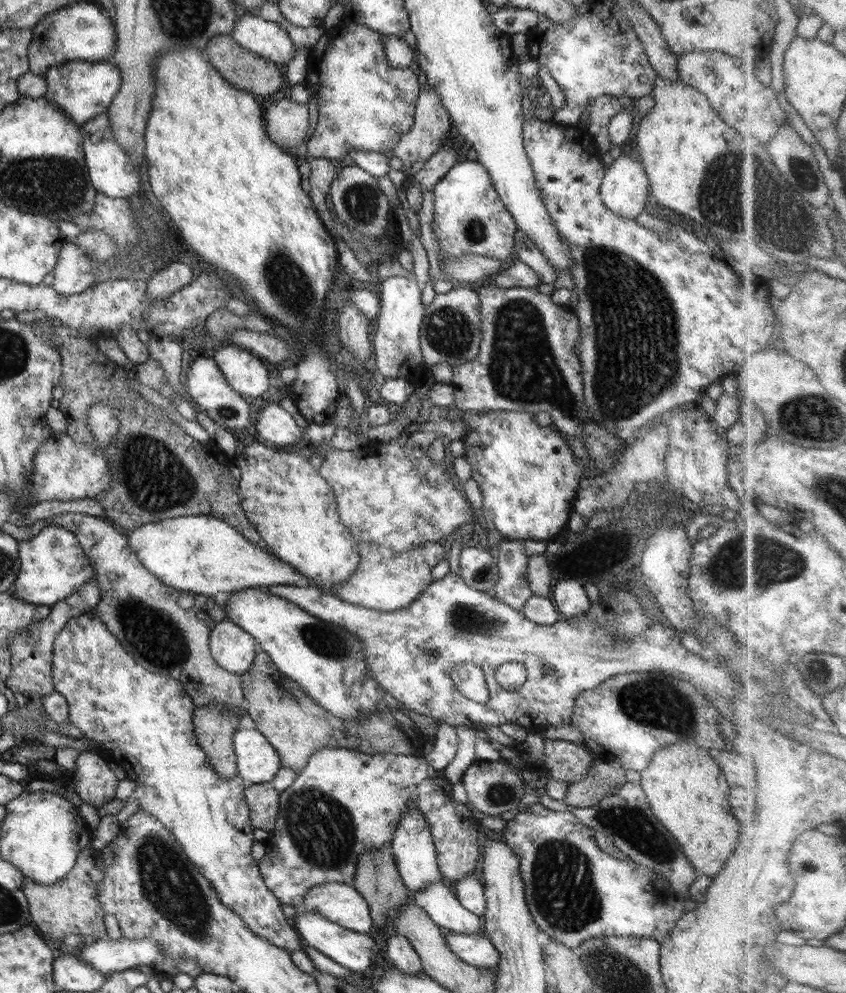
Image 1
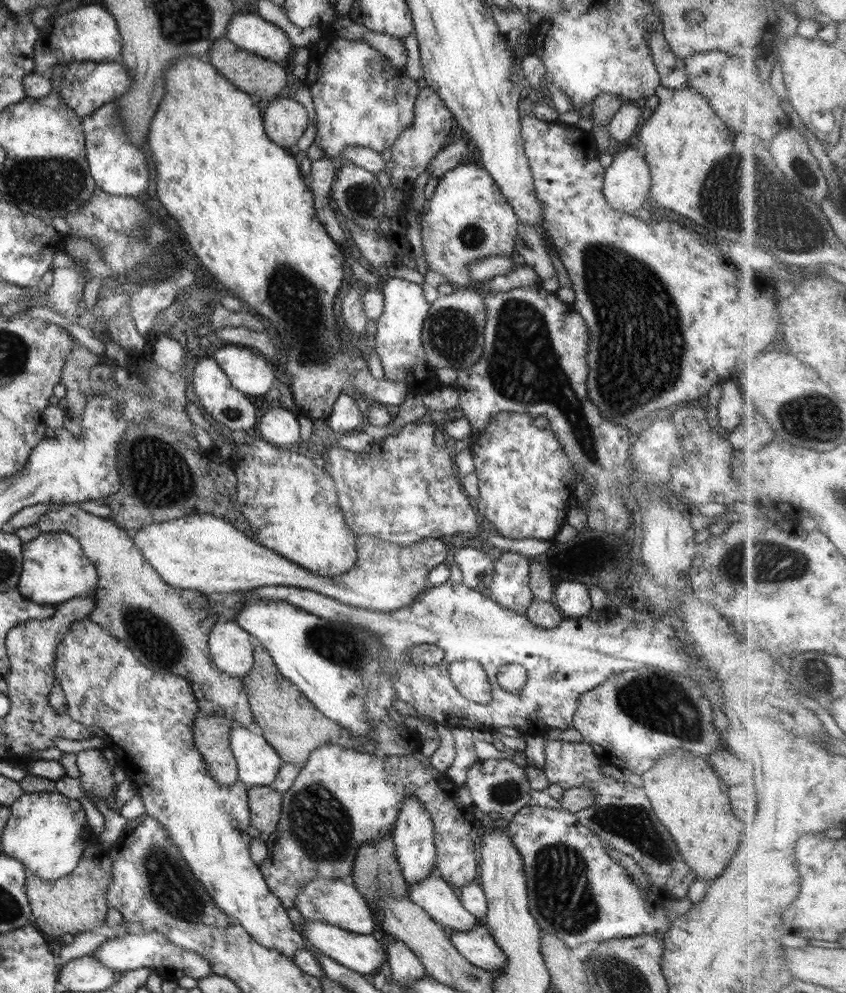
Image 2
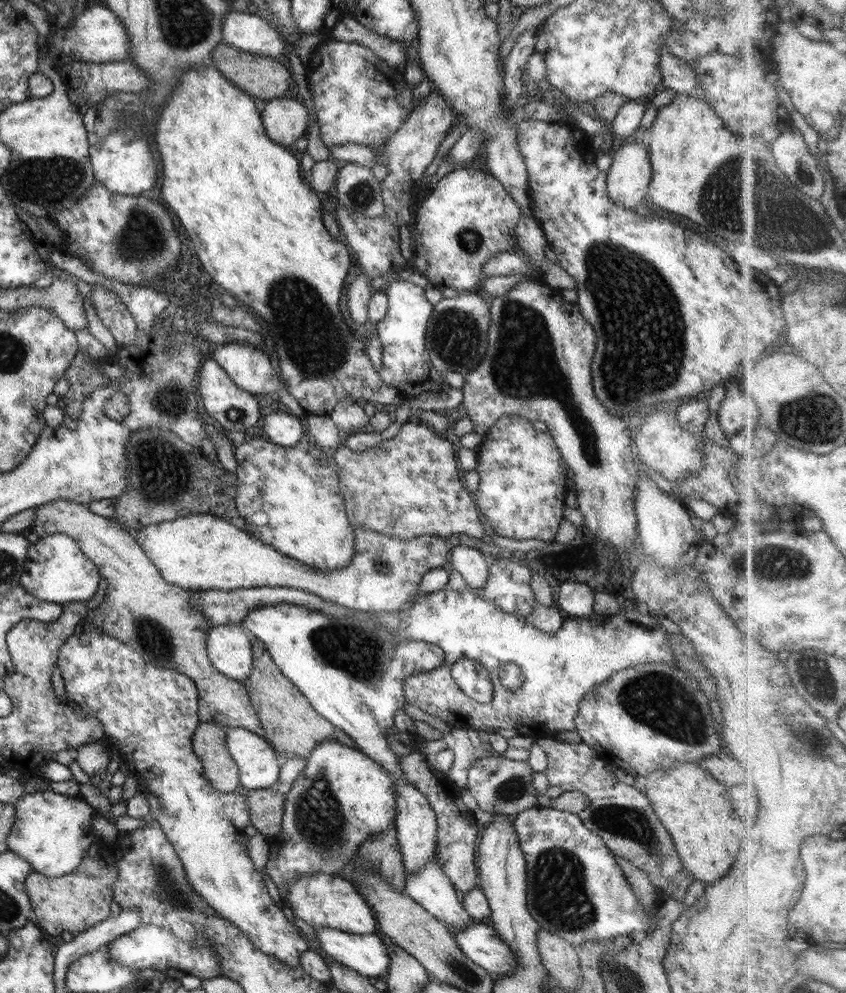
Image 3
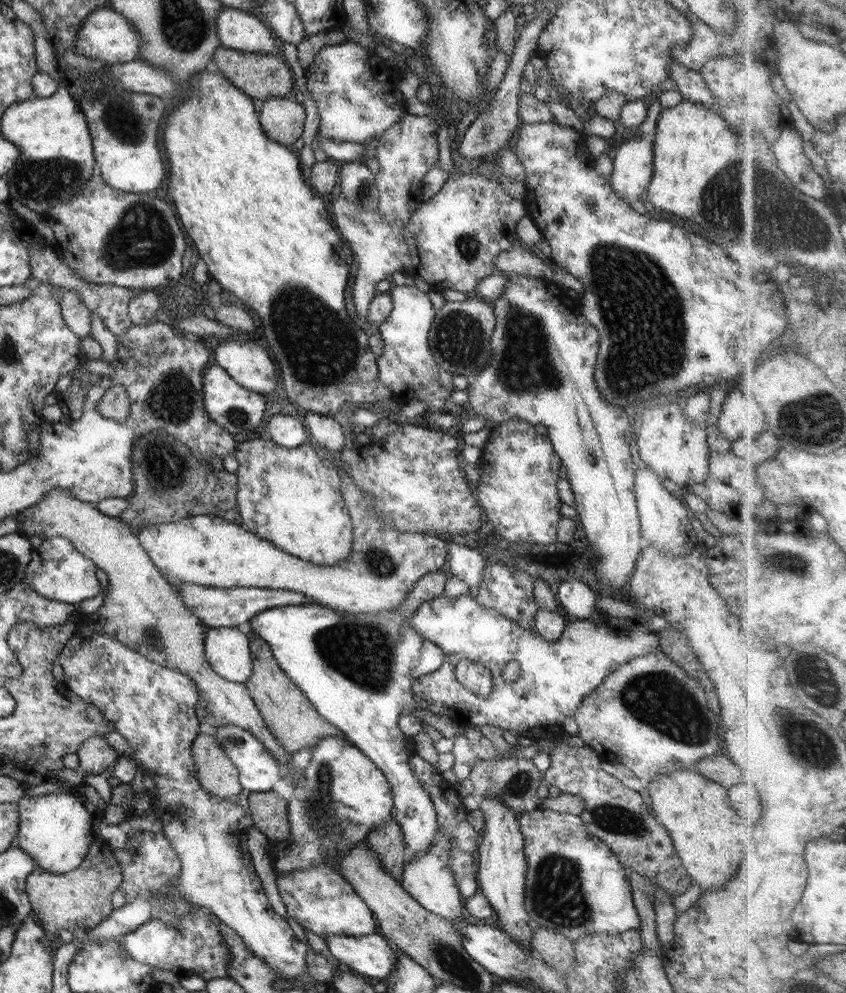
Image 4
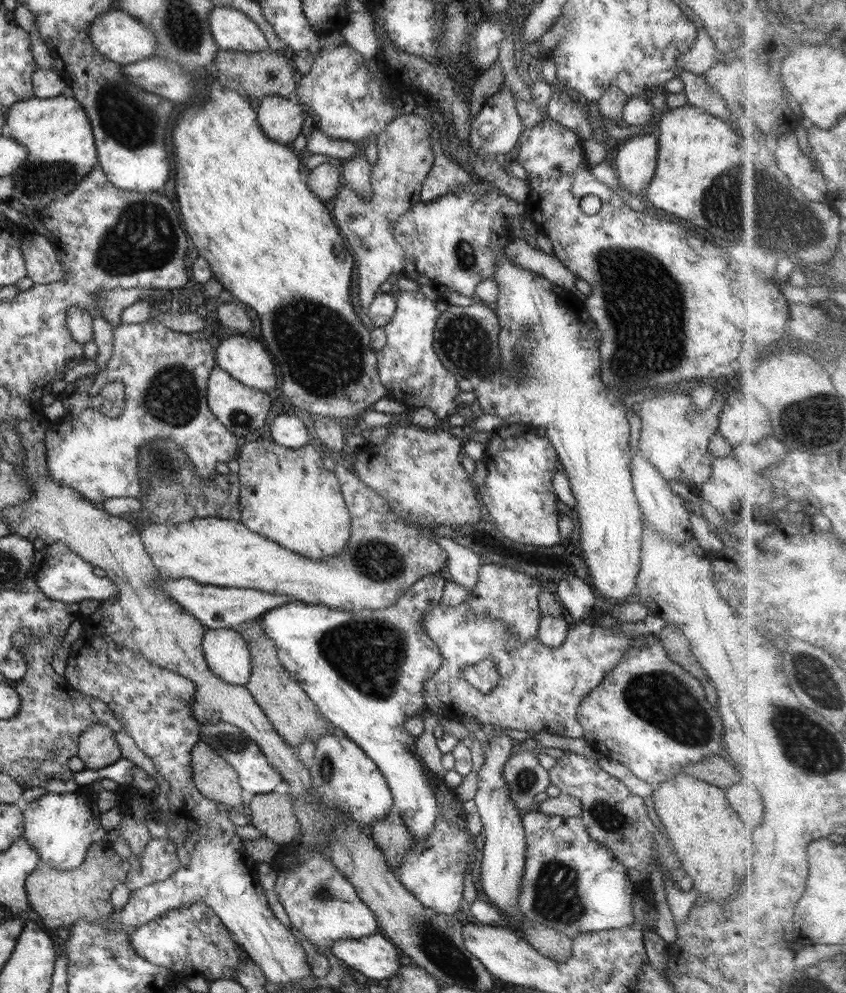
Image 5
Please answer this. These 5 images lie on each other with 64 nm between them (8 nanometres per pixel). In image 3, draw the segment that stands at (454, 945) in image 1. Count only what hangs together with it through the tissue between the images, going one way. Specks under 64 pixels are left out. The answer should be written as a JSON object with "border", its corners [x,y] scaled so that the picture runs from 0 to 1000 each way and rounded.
{"border":[[[576,927],[560,928],[551,936],[538,937],[539,951],[565,973],[578,980],[598,983],[611,976],[611,965],[578,933]]]}

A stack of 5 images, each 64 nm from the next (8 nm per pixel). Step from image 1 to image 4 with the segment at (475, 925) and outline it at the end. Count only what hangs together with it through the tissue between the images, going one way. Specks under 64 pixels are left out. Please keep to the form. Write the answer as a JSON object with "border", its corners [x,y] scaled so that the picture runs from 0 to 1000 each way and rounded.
{"border":[[[519,832],[519,838],[515,845],[512,847],[509,855],[501,862],[493,862],[487,867],[480,867],[476,876],[475,895],[480,899],[495,908],[504,916],[517,920],[522,924],[537,926],[537,928],[546,931],[546,902],[539,891],[539,886],[534,880],[531,868],[533,862],[533,848],[531,842],[526,840],[526,836]]]}

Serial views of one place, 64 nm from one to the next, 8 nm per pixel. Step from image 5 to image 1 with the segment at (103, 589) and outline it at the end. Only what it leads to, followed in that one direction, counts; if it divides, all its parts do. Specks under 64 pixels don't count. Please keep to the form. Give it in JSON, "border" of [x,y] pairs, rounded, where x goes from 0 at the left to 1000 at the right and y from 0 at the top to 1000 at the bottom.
{"border":[[[56,530],[21,550],[25,571],[15,586],[13,597],[26,606],[45,610],[61,610],[73,605],[111,578],[108,563],[103,561],[91,540],[78,531]]]}

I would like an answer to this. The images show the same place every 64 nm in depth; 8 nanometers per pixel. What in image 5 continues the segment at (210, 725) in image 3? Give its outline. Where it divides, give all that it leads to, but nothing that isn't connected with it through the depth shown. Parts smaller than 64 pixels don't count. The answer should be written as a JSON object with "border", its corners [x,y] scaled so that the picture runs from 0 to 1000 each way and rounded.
{"border":[[[235,745],[226,757],[227,785],[232,796],[279,819],[293,806],[284,793],[281,779],[248,749]]]}

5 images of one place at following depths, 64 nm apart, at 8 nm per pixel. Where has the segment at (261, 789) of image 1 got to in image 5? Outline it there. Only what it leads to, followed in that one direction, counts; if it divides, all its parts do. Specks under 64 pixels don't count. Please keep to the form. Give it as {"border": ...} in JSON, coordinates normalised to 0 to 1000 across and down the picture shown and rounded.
{"border":[[[330,799],[301,800],[293,803],[298,832],[327,851],[343,848],[352,839],[353,831],[346,805]]]}

